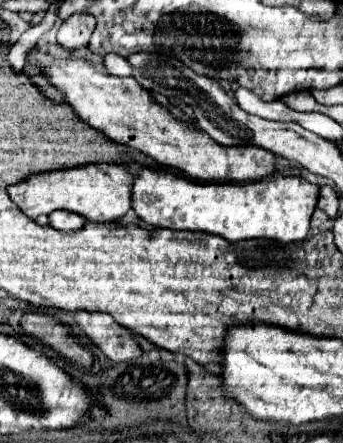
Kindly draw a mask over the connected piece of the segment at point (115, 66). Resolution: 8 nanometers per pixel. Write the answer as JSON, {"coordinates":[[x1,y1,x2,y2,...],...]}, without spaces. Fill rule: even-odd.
{"coordinates":[[108,53,104,57,104,65,110,75,132,75,132,65,126,57,120,57,116,53]]}

